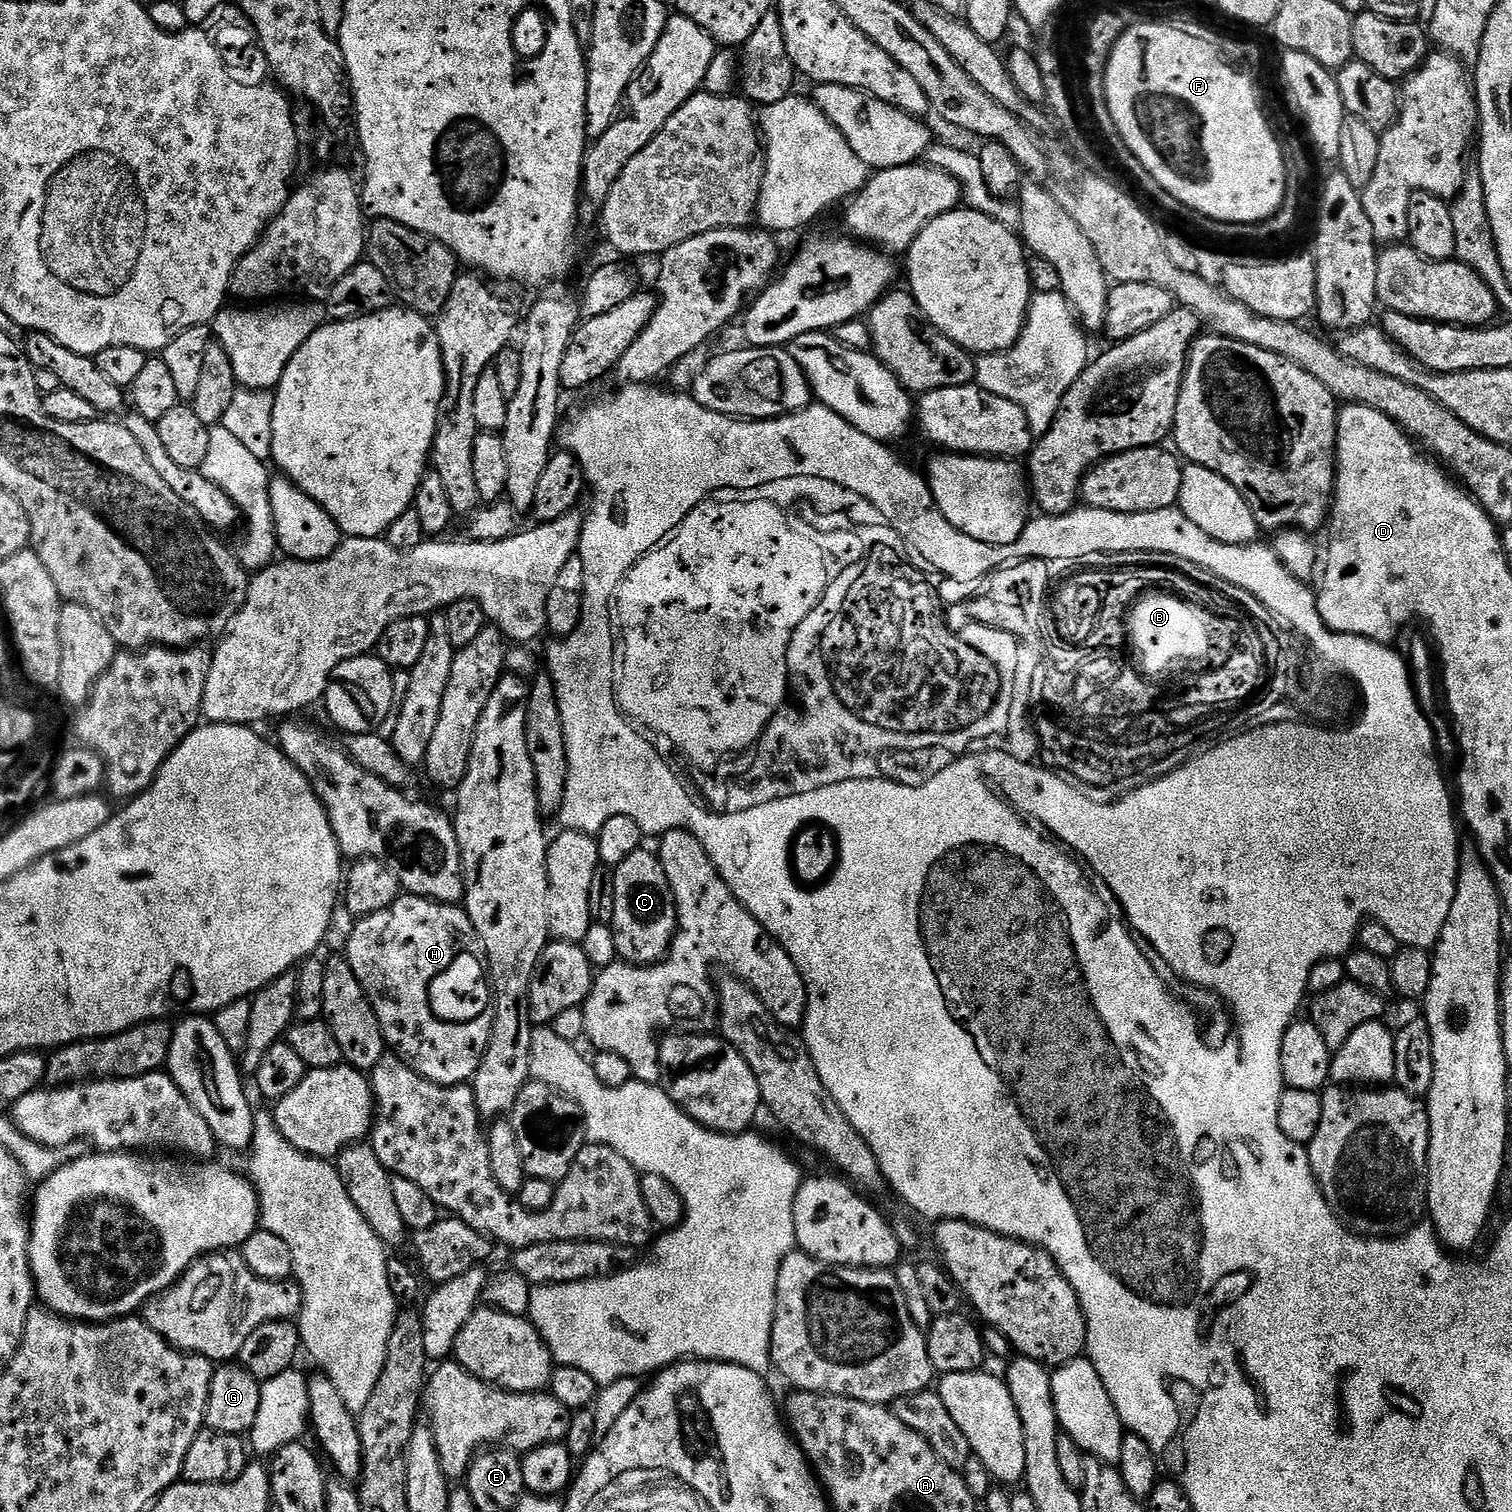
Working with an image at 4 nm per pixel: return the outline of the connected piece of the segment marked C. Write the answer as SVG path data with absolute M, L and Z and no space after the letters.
M641 850L630 854L626 862L614 869L614 946L617 957L625 964L657 964L668 954L668 947L676 936L676 903L659 855Z

